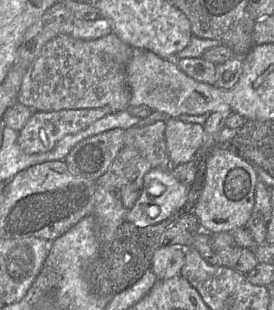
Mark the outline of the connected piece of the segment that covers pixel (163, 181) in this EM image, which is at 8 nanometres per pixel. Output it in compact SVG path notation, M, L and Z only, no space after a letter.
M151 168L143 178L143 186L125 220L147 227L166 220L187 201L189 187L176 179L171 171Z

